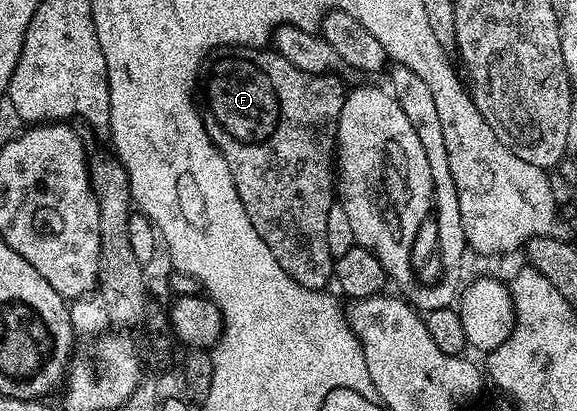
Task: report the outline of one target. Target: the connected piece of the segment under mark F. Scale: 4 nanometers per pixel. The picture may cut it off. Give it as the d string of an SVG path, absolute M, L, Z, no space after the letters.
M231 48L219 56L215 63L210 63L211 75L207 78L209 121L206 128L211 141L225 156L241 202L245 204L245 212L253 228L257 228L257 236L261 236L269 252L273 252L277 264L281 264L301 288L326 291L327 285L333 282L335 258L329 252L325 232L329 208L337 194L333 159L337 154L339 117L349 93L348 87L343 87L338 73L301 72L301 68L289 64L285 56L271 48Z

